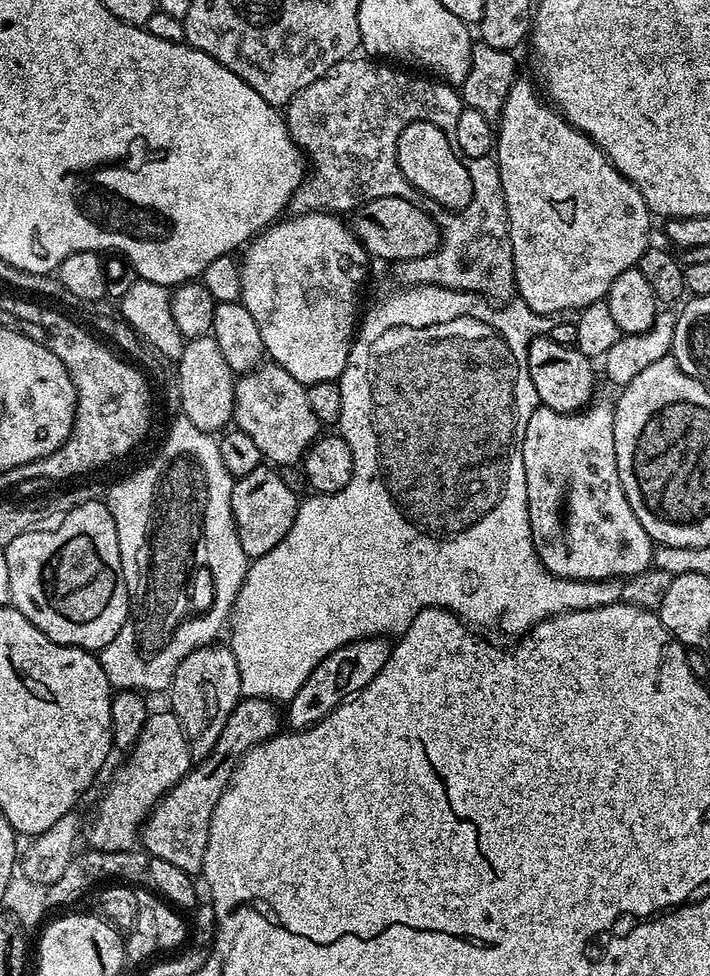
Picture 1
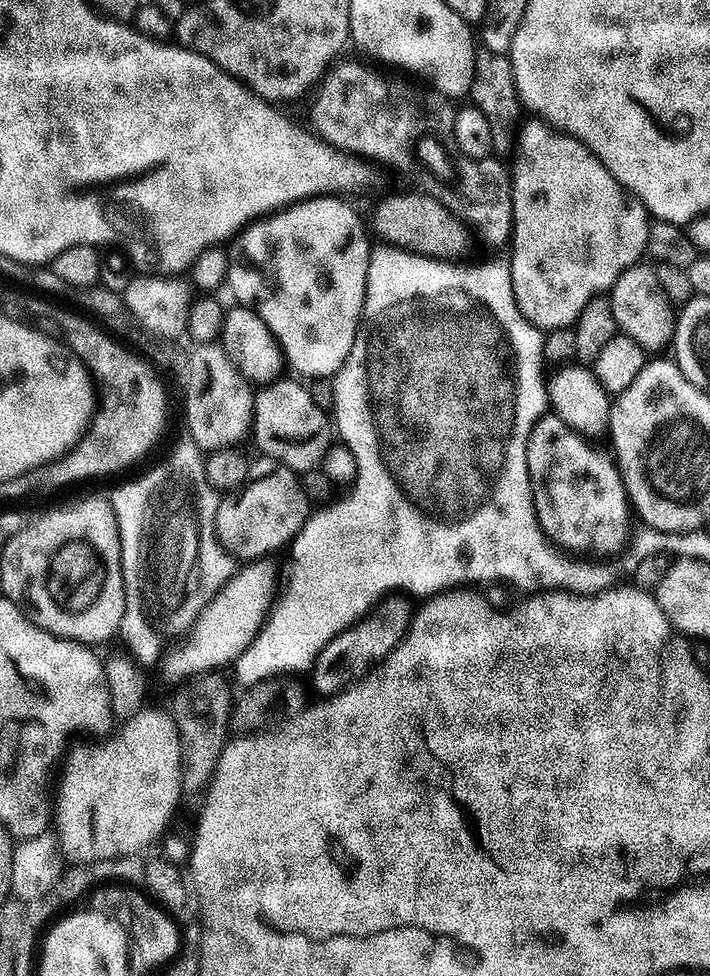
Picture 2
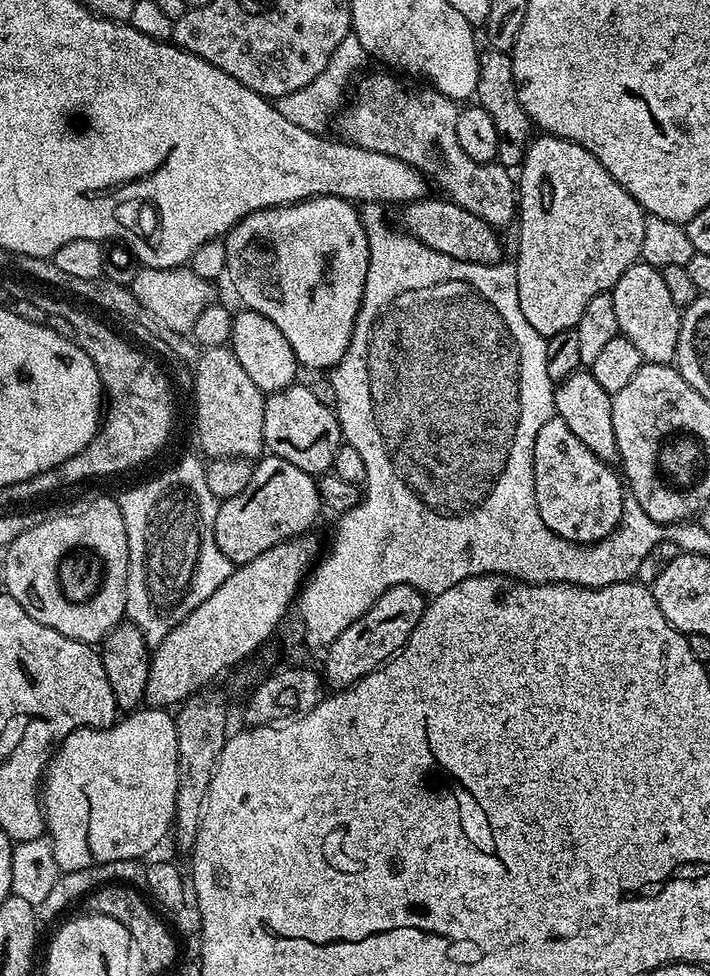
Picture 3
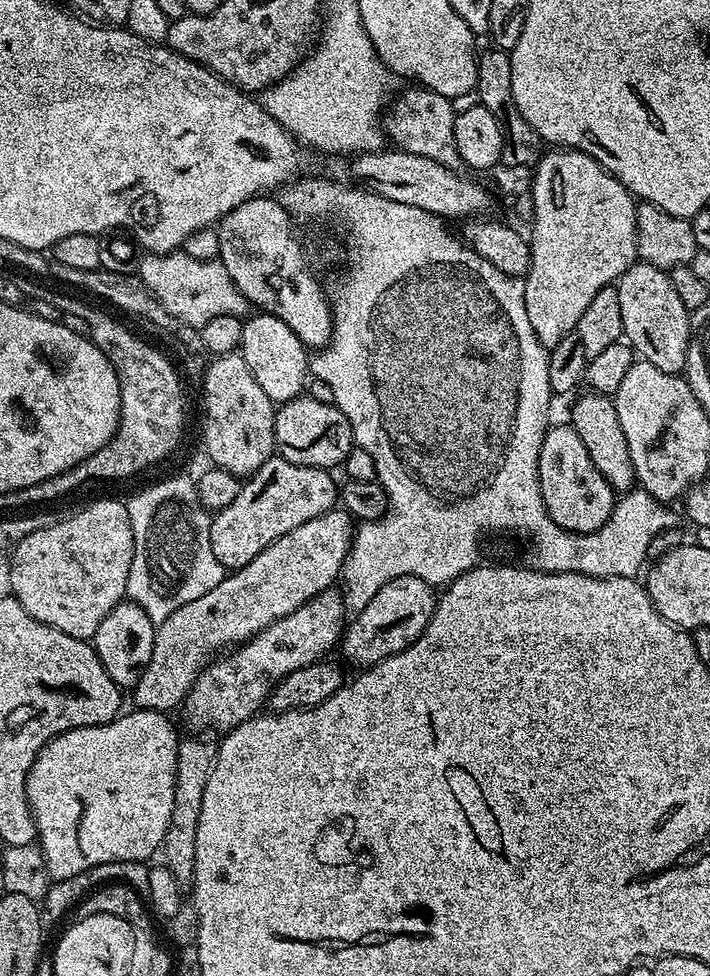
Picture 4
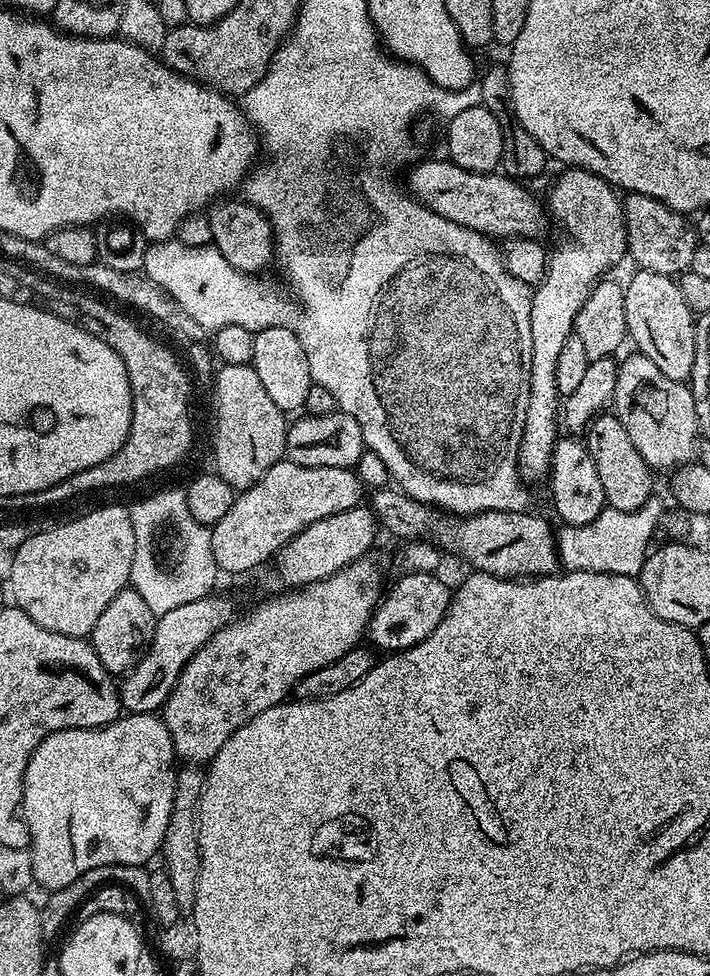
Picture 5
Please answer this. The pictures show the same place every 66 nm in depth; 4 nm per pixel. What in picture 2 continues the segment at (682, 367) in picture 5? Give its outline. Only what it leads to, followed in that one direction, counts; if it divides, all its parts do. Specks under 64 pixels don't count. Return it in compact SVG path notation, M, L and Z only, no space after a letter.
M641 262L630 266L616 279L610 290L610 299L617 329L623 335L634 338L646 350L660 348L671 341L672 333L676 330L677 313L671 300L666 298L662 286L658 286L655 267Z

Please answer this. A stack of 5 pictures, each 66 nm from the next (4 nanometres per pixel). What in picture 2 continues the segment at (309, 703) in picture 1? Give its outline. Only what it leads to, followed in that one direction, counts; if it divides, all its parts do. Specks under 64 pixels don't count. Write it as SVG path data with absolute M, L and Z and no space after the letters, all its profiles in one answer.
M403 599L391 600L381 603L370 615L334 637L321 650L310 671L312 688L317 692L317 697L336 696L351 688L356 681L364 679L377 664L381 664L395 650L401 638L408 633L408 623L414 615L413 609L411 607L408 609L400 601Z

